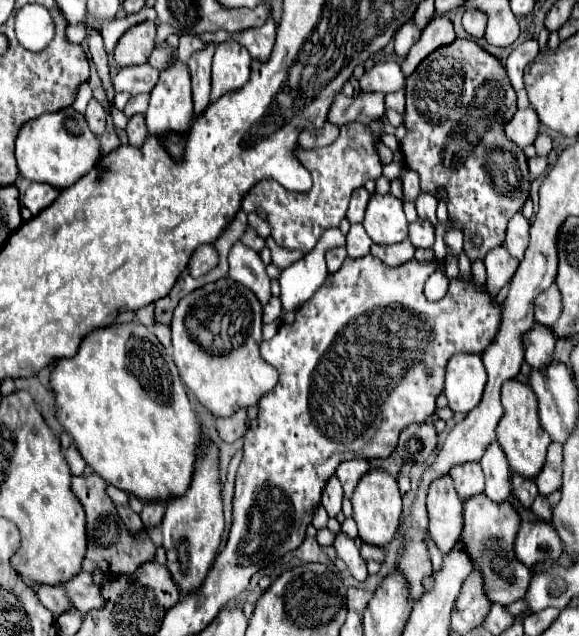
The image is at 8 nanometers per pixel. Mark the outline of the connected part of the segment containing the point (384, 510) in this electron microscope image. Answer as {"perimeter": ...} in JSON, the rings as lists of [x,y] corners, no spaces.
{"perimeter":[[[370,469],[368,473],[364,473],[352,495],[352,507],[354,507],[352,519],[356,521],[358,535],[364,543],[384,547],[396,537],[398,525],[400,525],[400,515],[402,515],[402,497],[400,497],[396,479],[388,471]]]}

